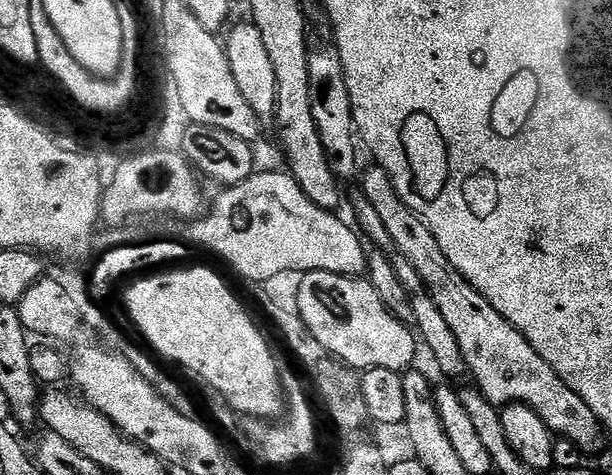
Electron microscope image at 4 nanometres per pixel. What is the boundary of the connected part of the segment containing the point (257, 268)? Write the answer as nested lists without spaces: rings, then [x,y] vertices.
[[[260,169],[258,172],[251,174],[246,180],[239,182],[235,186],[226,187],[226,189],[222,191],[223,195],[221,195],[220,198],[212,204],[211,211],[209,211],[209,206],[209,209],[202,216],[188,221],[186,223],[186,241],[190,243],[192,247],[198,248],[198,246],[204,246],[205,249],[212,250],[217,257],[224,258],[224,260],[227,261],[228,264],[231,265],[241,277],[248,278],[249,281],[256,282],[256,284],[266,282],[271,276],[276,276],[279,272],[293,272],[294,270],[302,272],[320,270],[321,272],[352,276],[362,275],[367,269],[367,260],[369,257],[368,251],[363,251],[363,246],[365,247],[364,239],[360,237],[354,229],[351,231],[350,228],[338,218],[340,216],[338,213],[321,208],[317,204],[313,204],[313,200],[309,200],[309,196],[305,196],[305,192],[301,188],[301,184],[297,184],[297,180],[292,176],[292,174],[289,172],[282,172],[283,174],[278,174],[275,170],[262,170],[263,169]]]

